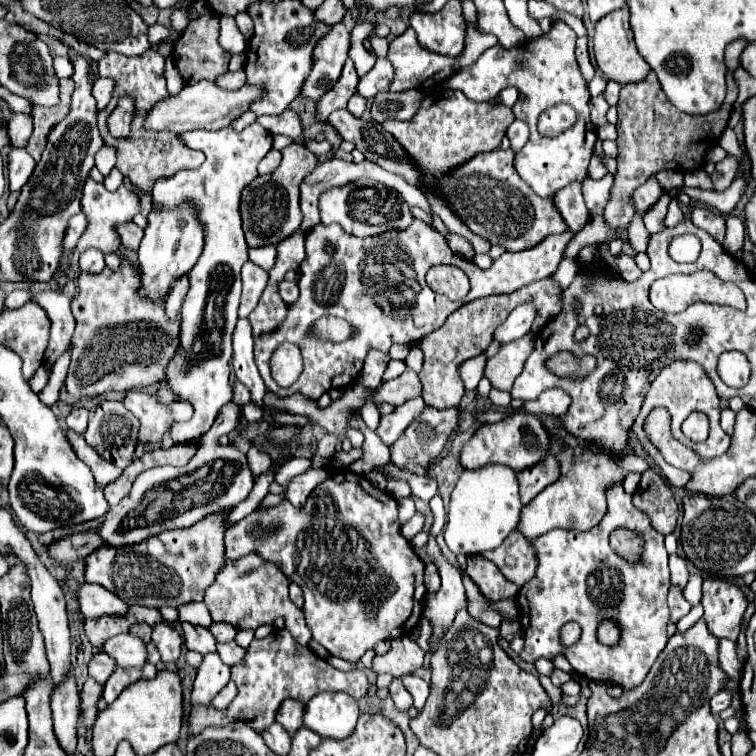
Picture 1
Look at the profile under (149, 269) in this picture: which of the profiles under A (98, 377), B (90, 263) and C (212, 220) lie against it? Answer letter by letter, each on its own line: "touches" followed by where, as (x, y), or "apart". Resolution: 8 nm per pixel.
A: touches (141, 285)
B: apart
C: touches (197, 216)

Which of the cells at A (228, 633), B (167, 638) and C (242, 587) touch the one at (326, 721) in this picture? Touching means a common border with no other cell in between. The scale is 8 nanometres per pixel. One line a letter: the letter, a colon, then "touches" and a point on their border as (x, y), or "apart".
A: apart
B: apart
C: apart

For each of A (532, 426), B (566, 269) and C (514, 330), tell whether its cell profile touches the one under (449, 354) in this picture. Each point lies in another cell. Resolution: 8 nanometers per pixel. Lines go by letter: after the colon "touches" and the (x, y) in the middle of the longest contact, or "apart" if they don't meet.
A: apart
B: touches (557, 282)
C: touches (513, 309)

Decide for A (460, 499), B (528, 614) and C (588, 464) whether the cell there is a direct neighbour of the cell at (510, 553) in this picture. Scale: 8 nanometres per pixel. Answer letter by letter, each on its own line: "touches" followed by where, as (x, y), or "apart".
A: touches (501, 543)
B: touches (537, 565)
C: touches (525, 535)

